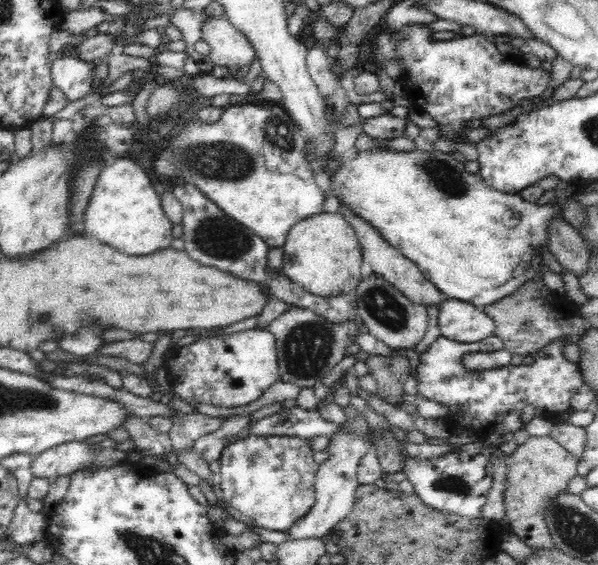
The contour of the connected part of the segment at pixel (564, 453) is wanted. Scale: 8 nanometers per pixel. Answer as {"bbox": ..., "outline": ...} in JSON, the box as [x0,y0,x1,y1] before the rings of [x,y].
{"bbox":[502,435,579,548],"outline":[[[550,435],[541,438],[531,436],[510,455],[505,457],[507,464],[506,486],[502,496],[504,496],[505,515],[513,534],[518,535],[528,546],[535,548],[557,548],[552,535],[546,525],[544,512],[546,508],[554,502],[554,498],[562,492],[566,492],[568,482],[578,474],[577,464],[579,459],[570,454],[564,447],[560,446]]]}

